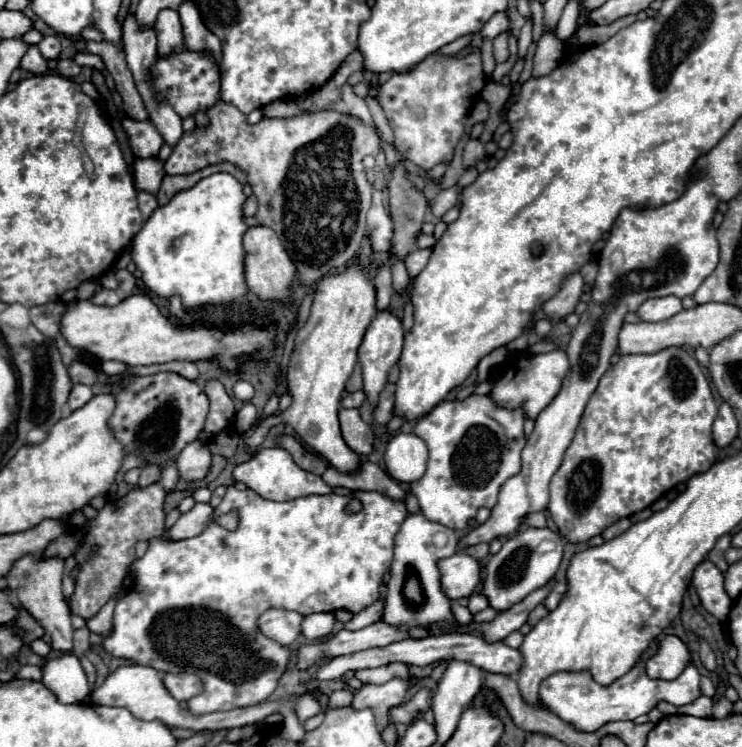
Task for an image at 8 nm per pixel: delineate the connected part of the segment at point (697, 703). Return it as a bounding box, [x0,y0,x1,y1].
[677,697,713,717]

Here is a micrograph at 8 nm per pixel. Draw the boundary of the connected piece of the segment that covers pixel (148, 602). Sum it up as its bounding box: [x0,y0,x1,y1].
[103,485,407,715]

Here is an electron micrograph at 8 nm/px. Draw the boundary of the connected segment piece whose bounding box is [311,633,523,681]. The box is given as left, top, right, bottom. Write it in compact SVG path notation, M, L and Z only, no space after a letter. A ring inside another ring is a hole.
M449 633L449 635L429 635L423 639L405 639L399 643L391 643L387 647L375 647L367 651L359 651L353 655L341 655L333 657L331 661L323 663L311 681L329 681L329 679L341 679L347 671L357 671L357 669L367 669L367 667L379 667L387 665L393 661L401 661L407 665L435 665L439 661L449 661L449 659L463 659L469 661L477 667L481 667L485 673L503 673L503 675L517 675L521 665L523 665L523 655L519 649L513 649L505 643L485 643L481 637L469 635L469 633Z

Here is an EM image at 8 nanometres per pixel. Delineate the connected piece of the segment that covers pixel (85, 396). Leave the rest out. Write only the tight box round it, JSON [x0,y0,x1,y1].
[69,385,93,411]

